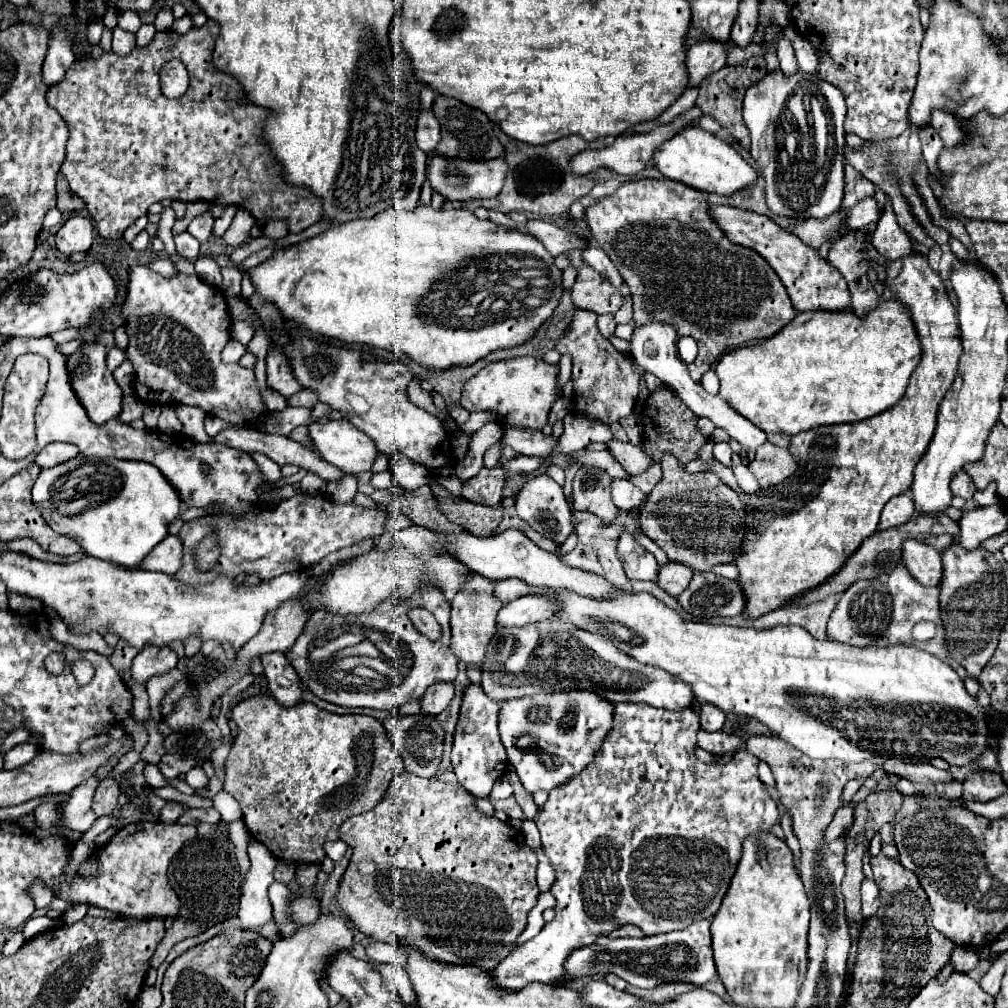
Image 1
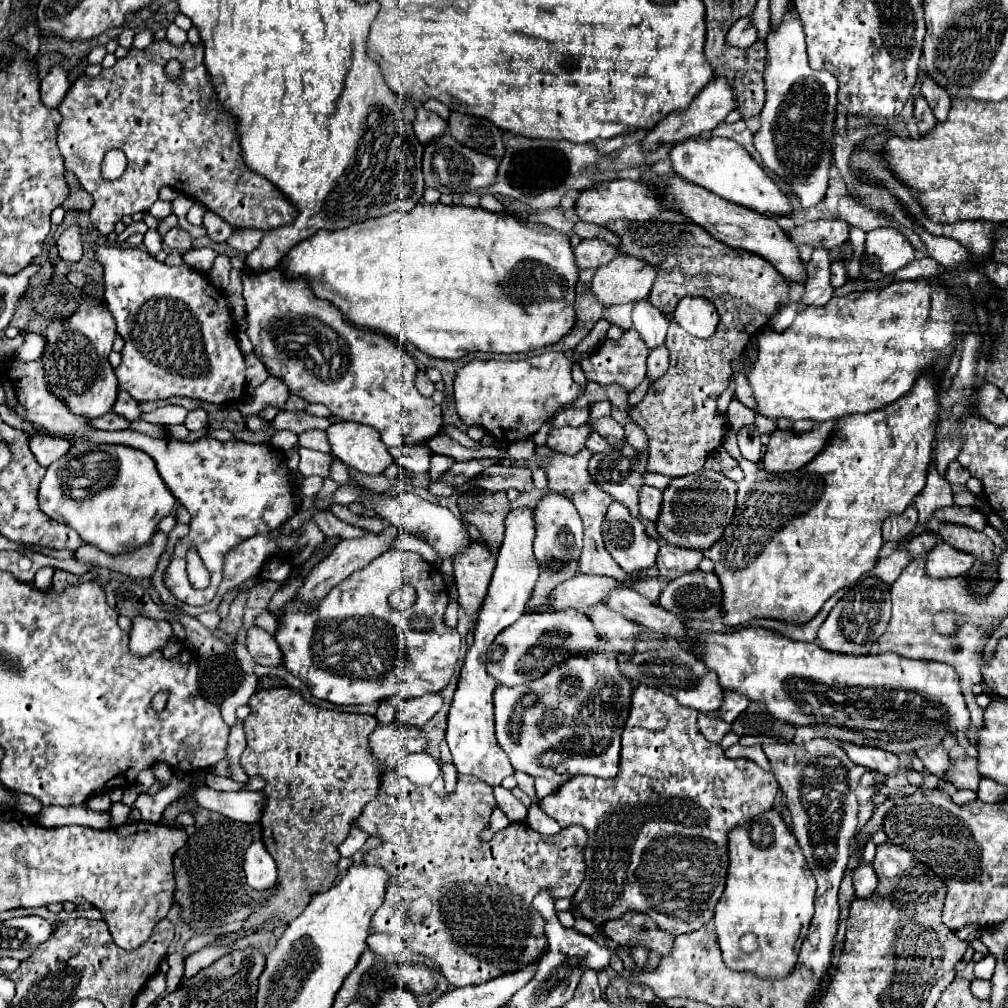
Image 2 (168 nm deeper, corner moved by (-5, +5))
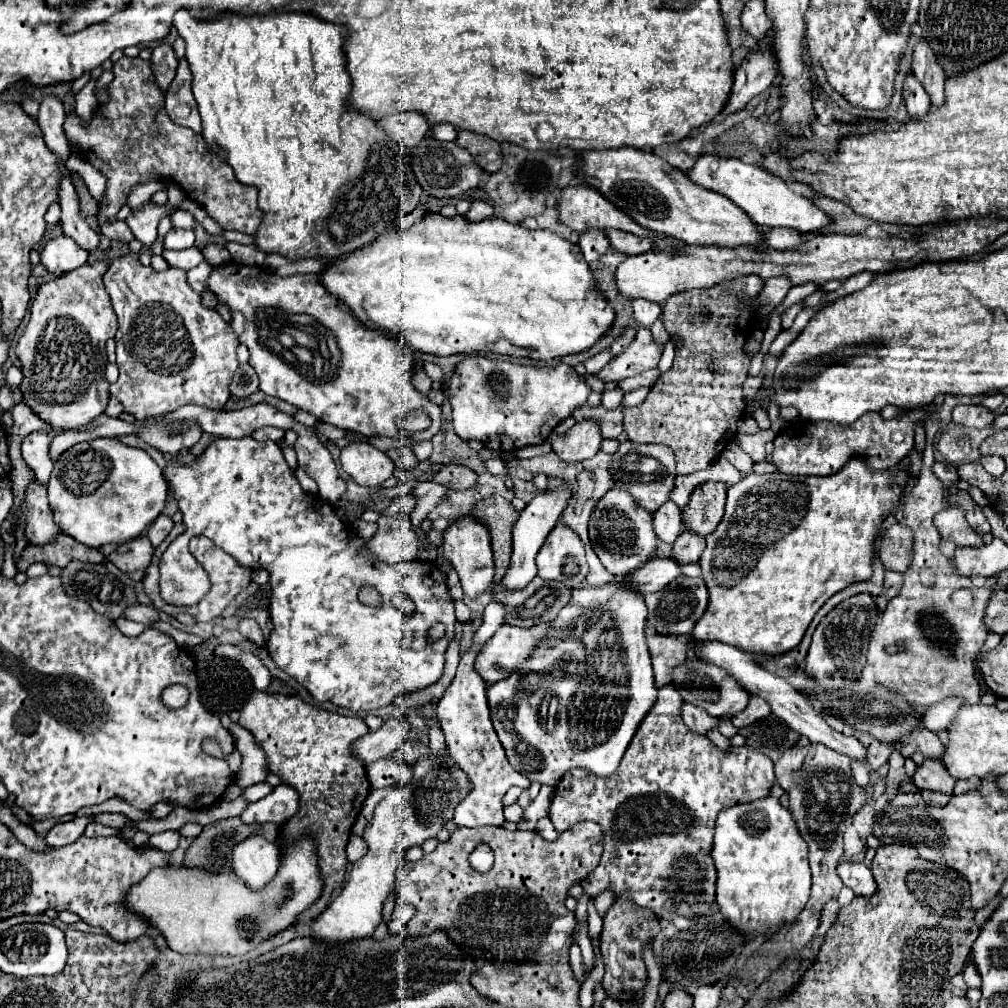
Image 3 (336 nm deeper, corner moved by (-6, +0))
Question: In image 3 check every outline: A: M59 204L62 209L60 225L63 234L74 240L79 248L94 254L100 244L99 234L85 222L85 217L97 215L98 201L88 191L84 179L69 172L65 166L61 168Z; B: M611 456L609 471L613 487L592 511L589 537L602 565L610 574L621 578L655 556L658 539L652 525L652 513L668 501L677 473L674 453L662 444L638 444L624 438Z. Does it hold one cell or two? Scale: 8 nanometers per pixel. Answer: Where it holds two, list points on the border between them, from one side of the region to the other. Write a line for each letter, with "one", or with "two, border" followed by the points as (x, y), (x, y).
A: two, border (71, 173), (70, 180), (77, 195), (78, 209), (84, 217)
B: two, border (613, 487), (623, 488), (642, 507), (651, 513)

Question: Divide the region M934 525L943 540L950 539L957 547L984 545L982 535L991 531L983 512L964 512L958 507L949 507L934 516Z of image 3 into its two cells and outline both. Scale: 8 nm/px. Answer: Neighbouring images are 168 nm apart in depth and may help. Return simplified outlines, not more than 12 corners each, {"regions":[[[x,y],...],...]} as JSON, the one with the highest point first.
{"regions":[[[949,507],[934,516],[943,540],[957,547],[984,545],[965,512]],[[965,512],[966,521],[974,532],[983,535],[991,531],[983,512]]]}

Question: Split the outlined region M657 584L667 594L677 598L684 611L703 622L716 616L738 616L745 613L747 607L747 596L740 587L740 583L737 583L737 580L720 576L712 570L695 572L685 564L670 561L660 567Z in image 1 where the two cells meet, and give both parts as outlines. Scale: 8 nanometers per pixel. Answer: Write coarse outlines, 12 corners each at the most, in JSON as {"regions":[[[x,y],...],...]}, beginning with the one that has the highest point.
{"regions":[[[670,561],[660,567],[657,584],[678,598],[694,571]],[[694,571],[677,600],[703,622],[747,607],[740,583]]]}

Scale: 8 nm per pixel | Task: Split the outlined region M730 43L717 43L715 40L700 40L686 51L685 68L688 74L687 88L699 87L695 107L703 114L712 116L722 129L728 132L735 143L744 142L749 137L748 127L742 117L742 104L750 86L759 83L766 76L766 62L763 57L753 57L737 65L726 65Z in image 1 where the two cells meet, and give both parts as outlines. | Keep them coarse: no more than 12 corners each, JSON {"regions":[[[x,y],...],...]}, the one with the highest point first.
{"regions":[[[700,40],[686,51],[687,88],[726,65],[730,43]],[[763,57],[724,65],[702,80],[695,107],[744,142],[748,88],[766,73]]]}

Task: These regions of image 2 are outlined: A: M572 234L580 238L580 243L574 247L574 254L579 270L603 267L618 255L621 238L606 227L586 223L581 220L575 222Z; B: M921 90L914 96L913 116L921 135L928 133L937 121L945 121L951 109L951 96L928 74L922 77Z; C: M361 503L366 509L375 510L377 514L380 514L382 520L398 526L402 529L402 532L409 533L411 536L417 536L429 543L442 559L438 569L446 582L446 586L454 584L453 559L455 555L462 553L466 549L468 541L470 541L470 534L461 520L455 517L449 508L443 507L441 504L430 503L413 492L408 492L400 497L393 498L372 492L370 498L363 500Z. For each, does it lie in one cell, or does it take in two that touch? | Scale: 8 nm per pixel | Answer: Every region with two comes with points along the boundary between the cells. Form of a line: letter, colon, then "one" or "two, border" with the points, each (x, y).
A: two, border (580, 239), (600, 238), (617, 250)
B: two, border (919, 91), (927, 101), (937, 120)
C: one

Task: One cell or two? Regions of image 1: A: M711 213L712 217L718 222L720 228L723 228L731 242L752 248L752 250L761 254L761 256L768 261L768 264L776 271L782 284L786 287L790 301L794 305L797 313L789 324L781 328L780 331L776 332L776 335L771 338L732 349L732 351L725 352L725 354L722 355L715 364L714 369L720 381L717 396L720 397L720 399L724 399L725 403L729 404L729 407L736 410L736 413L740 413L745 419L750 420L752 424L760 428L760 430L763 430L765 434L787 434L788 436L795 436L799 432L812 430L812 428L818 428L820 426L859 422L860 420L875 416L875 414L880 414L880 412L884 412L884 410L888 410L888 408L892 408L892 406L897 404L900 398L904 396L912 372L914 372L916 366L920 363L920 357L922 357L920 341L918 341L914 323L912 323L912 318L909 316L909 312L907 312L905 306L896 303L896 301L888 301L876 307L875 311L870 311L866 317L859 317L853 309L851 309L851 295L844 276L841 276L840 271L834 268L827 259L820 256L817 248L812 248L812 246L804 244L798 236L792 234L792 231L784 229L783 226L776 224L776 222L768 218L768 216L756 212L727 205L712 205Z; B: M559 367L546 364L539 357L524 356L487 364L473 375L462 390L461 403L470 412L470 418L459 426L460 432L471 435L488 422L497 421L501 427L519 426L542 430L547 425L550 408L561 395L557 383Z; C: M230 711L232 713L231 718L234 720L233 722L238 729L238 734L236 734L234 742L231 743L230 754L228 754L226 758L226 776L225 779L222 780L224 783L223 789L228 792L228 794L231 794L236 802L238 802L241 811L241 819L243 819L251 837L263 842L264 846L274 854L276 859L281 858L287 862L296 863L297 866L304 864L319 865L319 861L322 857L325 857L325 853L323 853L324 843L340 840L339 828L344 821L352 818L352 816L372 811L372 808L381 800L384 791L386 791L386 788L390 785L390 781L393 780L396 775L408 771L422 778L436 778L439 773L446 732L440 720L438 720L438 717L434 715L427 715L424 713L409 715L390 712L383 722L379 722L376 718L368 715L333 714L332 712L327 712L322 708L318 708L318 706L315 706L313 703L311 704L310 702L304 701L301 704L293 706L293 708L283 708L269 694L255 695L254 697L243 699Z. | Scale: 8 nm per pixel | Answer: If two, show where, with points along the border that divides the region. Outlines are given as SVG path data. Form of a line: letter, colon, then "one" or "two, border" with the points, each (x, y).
A: two, border (850, 309), (843, 309), (841, 311), (808, 310), (797, 313)
B: two, border (470, 413), (478, 409), (489, 409), (498, 416), (498, 421)
C: two, border (383, 722), (387, 736), (402, 760), (405, 770)

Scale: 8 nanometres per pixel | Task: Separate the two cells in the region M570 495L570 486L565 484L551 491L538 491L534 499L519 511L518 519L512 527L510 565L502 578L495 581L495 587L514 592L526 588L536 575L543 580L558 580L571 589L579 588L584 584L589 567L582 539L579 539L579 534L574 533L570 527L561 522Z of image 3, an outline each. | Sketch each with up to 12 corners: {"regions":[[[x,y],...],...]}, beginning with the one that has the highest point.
{"regions":[[[569,485],[545,490],[519,511],[510,565],[495,587],[526,588],[536,555],[561,521]],[[561,521],[535,561],[538,577],[581,587],[582,539]]]}

